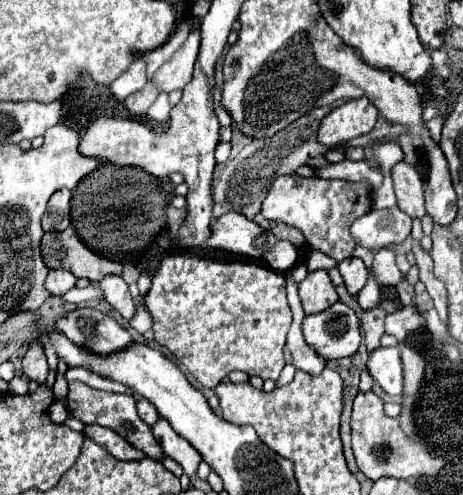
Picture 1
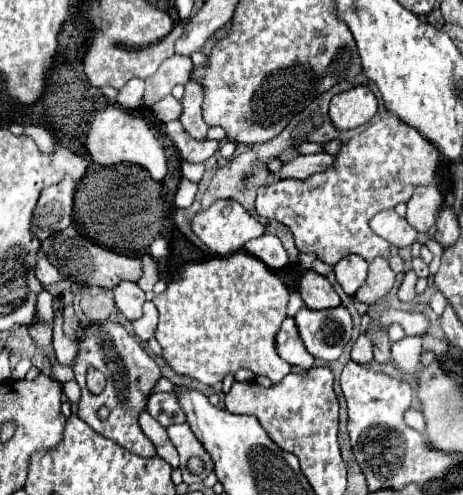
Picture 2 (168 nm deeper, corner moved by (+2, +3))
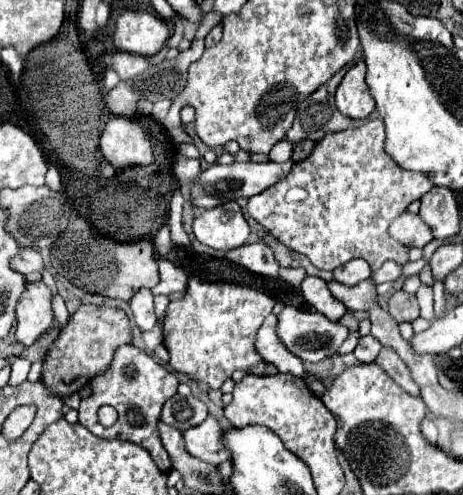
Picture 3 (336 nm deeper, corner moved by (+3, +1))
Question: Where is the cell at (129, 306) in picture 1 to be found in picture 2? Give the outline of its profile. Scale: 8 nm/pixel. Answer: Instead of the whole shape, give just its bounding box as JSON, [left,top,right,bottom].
[112,282,146,320]

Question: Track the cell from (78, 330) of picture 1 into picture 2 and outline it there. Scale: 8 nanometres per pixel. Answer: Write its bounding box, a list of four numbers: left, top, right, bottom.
[72,322,160,458]

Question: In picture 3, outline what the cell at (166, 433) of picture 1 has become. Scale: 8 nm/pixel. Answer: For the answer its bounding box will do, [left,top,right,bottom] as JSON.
[183,416,229,466]

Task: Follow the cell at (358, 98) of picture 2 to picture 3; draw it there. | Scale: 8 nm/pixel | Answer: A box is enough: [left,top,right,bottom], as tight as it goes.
[337,58,375,118]

